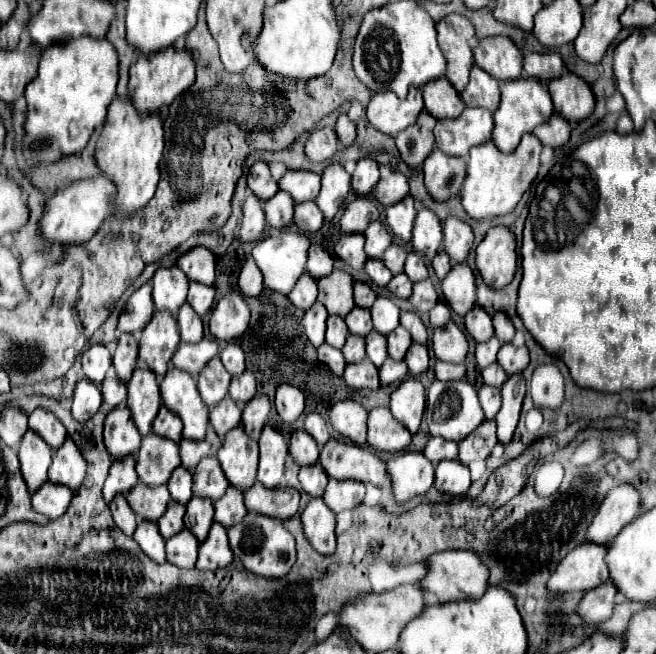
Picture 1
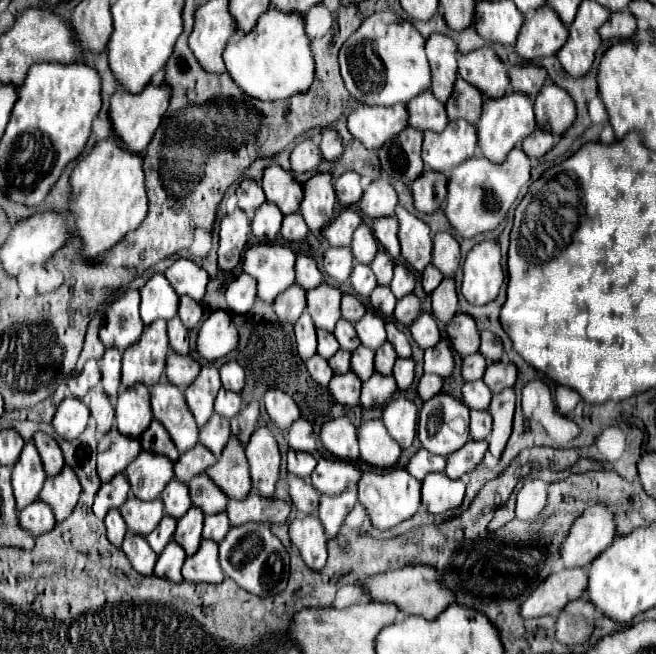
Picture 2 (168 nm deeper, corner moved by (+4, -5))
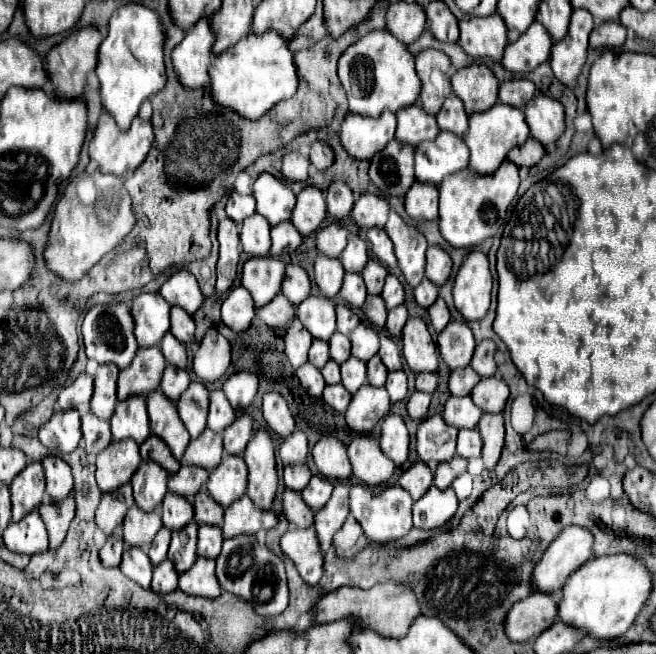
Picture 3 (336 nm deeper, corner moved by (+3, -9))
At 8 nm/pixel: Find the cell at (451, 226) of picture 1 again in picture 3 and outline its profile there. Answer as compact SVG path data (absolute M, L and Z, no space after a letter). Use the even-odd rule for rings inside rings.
M429 246L427 248L427 266L425 266L425 276L433 280L433 284L443 286L453 270L453 260L451 256L441 248L441 246Z

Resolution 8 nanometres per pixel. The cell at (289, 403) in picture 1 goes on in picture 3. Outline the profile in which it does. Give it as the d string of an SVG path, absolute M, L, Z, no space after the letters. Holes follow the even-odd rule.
M267 392L263 396L263 418L279 436L289 436L295 430L295 418L279 392Z

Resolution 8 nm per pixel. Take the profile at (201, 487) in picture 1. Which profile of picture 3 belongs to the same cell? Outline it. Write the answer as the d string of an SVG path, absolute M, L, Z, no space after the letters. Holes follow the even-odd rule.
M201 488L197 496L193 498L193 508L195 508L195 520L199 524L217 524L221 526L223 520L223 508Z

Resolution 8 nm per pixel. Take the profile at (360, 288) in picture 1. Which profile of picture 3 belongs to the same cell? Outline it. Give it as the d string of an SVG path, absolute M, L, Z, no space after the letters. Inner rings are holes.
M337 304L337 330L347 336L353 332L357 324L359 324L357 314L347 304Z

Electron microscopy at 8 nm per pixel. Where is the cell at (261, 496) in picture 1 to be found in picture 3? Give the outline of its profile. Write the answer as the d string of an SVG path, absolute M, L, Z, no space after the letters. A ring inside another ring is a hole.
M245 494L241 500L233 502L225 510L225 522L223 522L223 536L233 538L239 534L255 534L261 530L261 516L263 512L255 508L253 500Z

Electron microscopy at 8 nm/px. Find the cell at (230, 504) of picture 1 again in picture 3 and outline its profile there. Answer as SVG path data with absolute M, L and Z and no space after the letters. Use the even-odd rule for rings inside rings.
M201 524L199 526L199 542L197 542L197 552L201 556L209 556L209 558L217 558L221 552L221 542L223 542L223 534L219 526L211 526L211 524Z

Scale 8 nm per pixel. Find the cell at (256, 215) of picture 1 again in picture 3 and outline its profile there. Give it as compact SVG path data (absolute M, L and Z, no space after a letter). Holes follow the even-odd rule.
M231 218L219 220L219 262L217 262L217 288L215 294L223 296L237 276L237 264L241 254L239 242L239 224Z

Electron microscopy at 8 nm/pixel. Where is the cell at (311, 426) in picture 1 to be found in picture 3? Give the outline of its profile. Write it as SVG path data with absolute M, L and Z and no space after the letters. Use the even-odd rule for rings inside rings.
M299 428L293 434L289 434L279 448L279 456L285 464L303 464L307 460L307 454L309 454L307 436Z

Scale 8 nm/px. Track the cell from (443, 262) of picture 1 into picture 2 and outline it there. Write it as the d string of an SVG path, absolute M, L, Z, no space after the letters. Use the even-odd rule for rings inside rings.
M428 264L428 268L422 272L422 286L426 294L432 294L436 290L436 286L442 282L442 274L436 272L436 268L432 264Z

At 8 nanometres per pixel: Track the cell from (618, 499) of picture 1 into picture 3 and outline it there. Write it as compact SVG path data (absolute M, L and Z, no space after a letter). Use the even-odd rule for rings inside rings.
M567 526L545 550L533 570L533 586L541 592L561 592L565 580L593 558L593 532L585 526Z

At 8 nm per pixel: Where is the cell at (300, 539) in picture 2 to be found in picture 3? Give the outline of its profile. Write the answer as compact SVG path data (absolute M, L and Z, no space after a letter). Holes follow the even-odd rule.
M315 528L287 530L281 536L281 550L295 562L301 578L309 586L317 586L323 576L323 554Z

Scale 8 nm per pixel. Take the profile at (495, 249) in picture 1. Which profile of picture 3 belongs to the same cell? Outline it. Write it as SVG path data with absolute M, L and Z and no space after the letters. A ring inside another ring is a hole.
M481 250L469 252L455 278L455 290L453 290L455 308L467 320L481 320L489 310L491 290L493 290L493 276L487 254Z

